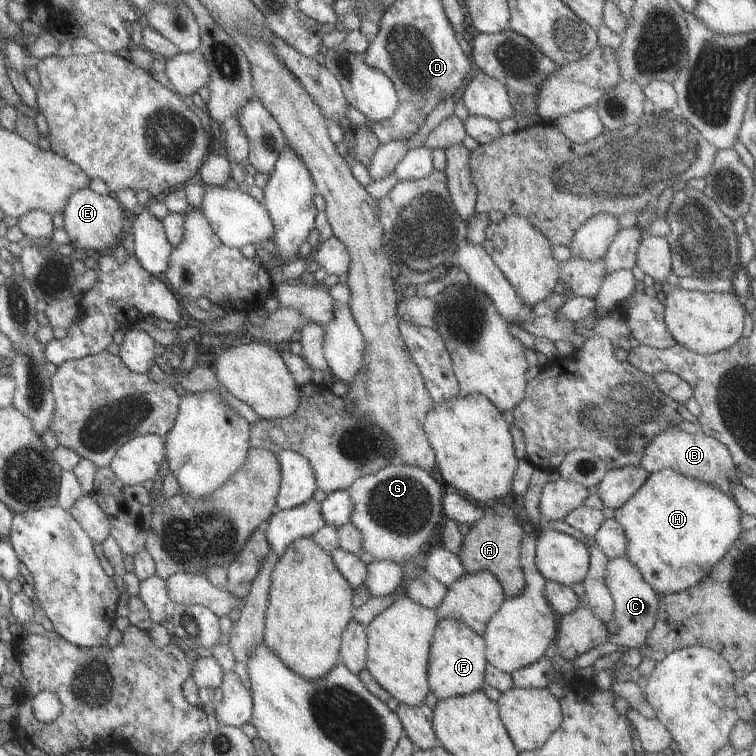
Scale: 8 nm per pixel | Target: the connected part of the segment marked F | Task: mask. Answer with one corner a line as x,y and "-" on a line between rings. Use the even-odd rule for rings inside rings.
453,620
436,622
428,653
426,682
429,692
433,694
437,701
480,690
485,666
481,637
467,629
467,626

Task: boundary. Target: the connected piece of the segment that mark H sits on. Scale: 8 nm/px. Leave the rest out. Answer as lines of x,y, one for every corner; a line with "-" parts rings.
669,469
648,474
637,493
625,504
615,508
613,519
621,526
625,536
625,558
631,562
631,566
637,568
645,584
651,586
657,597
687,590
700,582
721,561
737,536
744,532
739,526
741,512
731,496
721,494
721,490
709,484
685,478

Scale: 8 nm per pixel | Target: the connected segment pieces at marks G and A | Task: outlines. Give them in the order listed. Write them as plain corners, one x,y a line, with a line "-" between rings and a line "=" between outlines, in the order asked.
399,464
379,468
351,482
345,490
353,504
347,522
359,530
361,550
375,561
404,564
413,560
419,552
427,549
431,530
444,520
441,496
445,489
434,473
=
508,498
485,504
481,519
469,527
467,534
462,536
461,548
457,552
459,561
467,574
483,571
493,574
493,578
499,582
505,598
513,598
513,596
521,594
521,590
525,588
526,584
518,564
523,528
515,514
508,508
509,500

